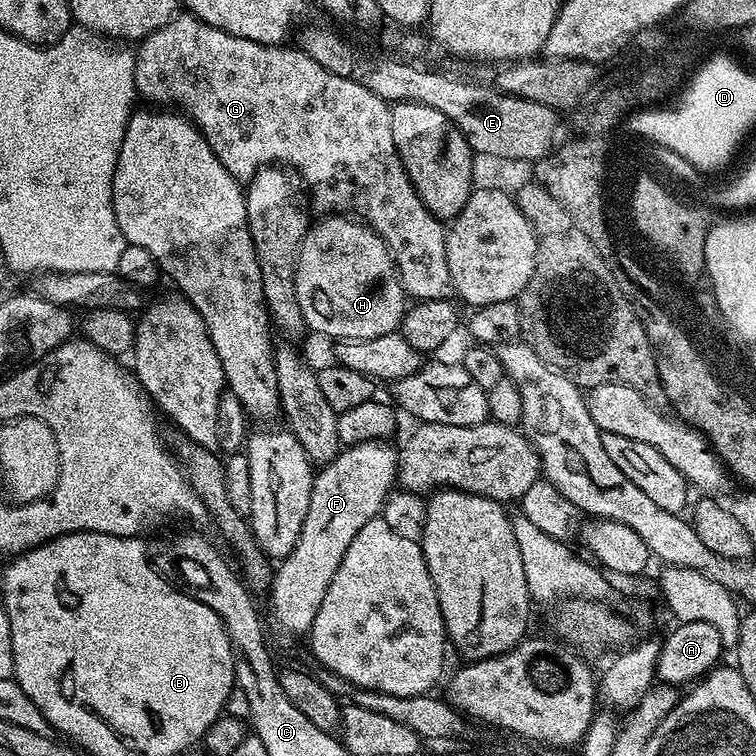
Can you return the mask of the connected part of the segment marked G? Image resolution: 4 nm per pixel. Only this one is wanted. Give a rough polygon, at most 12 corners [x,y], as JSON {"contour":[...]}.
{"contour":[[180,14],[139,41],[235,180],[283,166],[380,235],[413,301],[452,300],[446,228],[389,101],[299,47]]}

